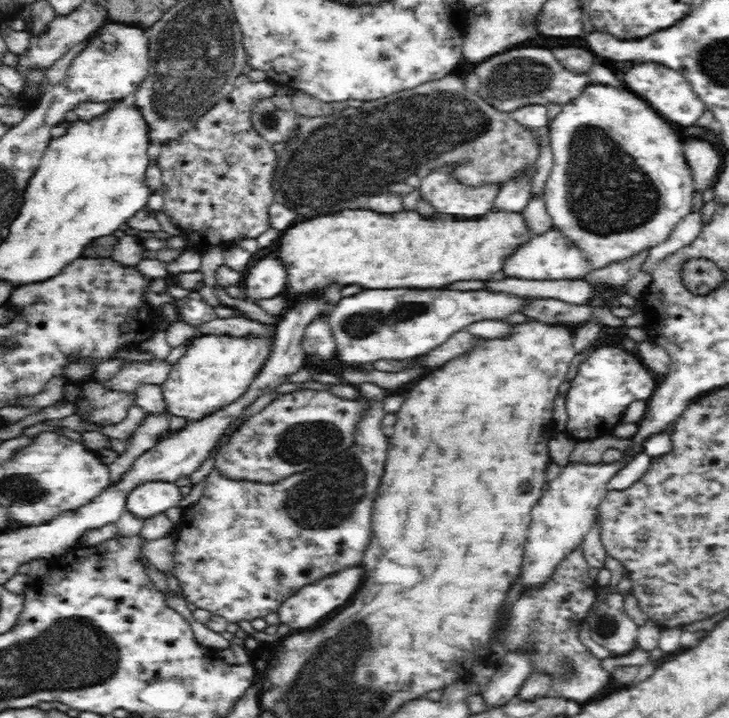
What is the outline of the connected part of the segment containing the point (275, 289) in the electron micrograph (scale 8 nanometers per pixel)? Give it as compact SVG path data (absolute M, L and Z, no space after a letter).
M274 258L260 260L244 278L244 296L246 302L260 304L282 294L284 288L284 270Z

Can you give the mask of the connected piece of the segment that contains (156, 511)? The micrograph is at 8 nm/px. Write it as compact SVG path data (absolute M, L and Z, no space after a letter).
M147 481L126 492L125 513L144 520L164 514L170 508L179 508L184 494L174 483Z

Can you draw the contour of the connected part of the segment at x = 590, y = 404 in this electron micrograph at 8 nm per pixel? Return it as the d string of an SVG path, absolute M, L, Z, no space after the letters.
M592 348L590 356L578 366L572 386L566 392L566 430L572 430L568 436L580 441L604 438L620 424L631 402L646 401L652 396L656 382L634 356L620 348Z

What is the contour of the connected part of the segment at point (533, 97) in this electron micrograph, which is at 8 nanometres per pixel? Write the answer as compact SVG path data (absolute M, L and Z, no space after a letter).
M520 46L505 53L490 57L474 68L479 76L480 96L498 110L510 112L524 105L557 103L564 105L580 95L588 81L587 75L564 68L553 53L553 48Z

